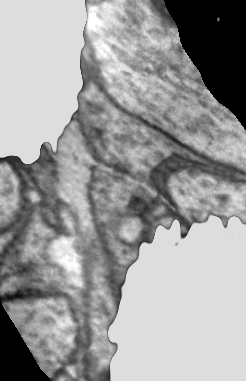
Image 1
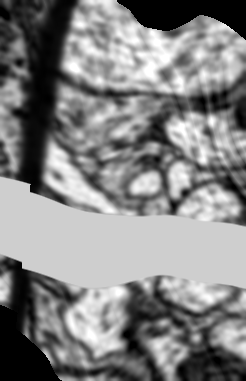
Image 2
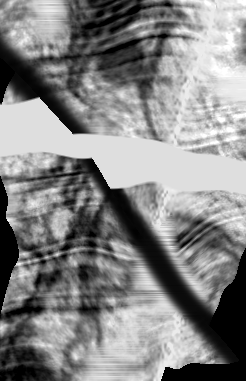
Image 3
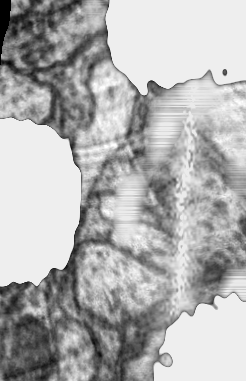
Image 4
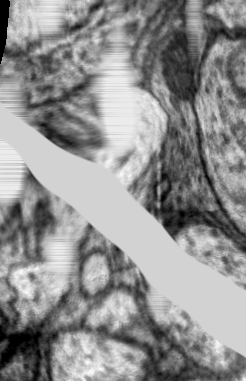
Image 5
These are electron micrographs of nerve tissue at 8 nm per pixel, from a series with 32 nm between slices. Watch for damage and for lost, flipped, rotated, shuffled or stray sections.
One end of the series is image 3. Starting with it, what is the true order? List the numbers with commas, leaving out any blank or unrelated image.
3, 1, 4, 2, 5

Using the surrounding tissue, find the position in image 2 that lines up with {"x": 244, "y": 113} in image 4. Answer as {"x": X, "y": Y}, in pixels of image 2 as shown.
{"x": 160, "y": 57}

